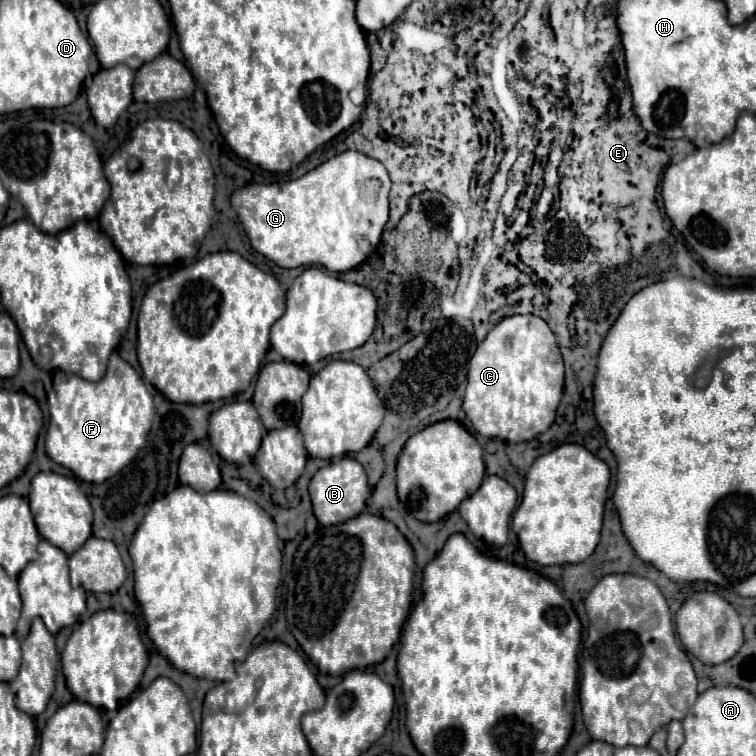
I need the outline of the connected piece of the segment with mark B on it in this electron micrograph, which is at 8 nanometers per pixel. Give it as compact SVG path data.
M343 457L337 463L331 463L331 465L319 469L309 483L313 513L319 521L319 525L323 525L323 527L343 523L355 515L363 513L369 493L371 493L371 489L367 485L367 473L365 473L363 465L359 461L355 461L353 457Z

